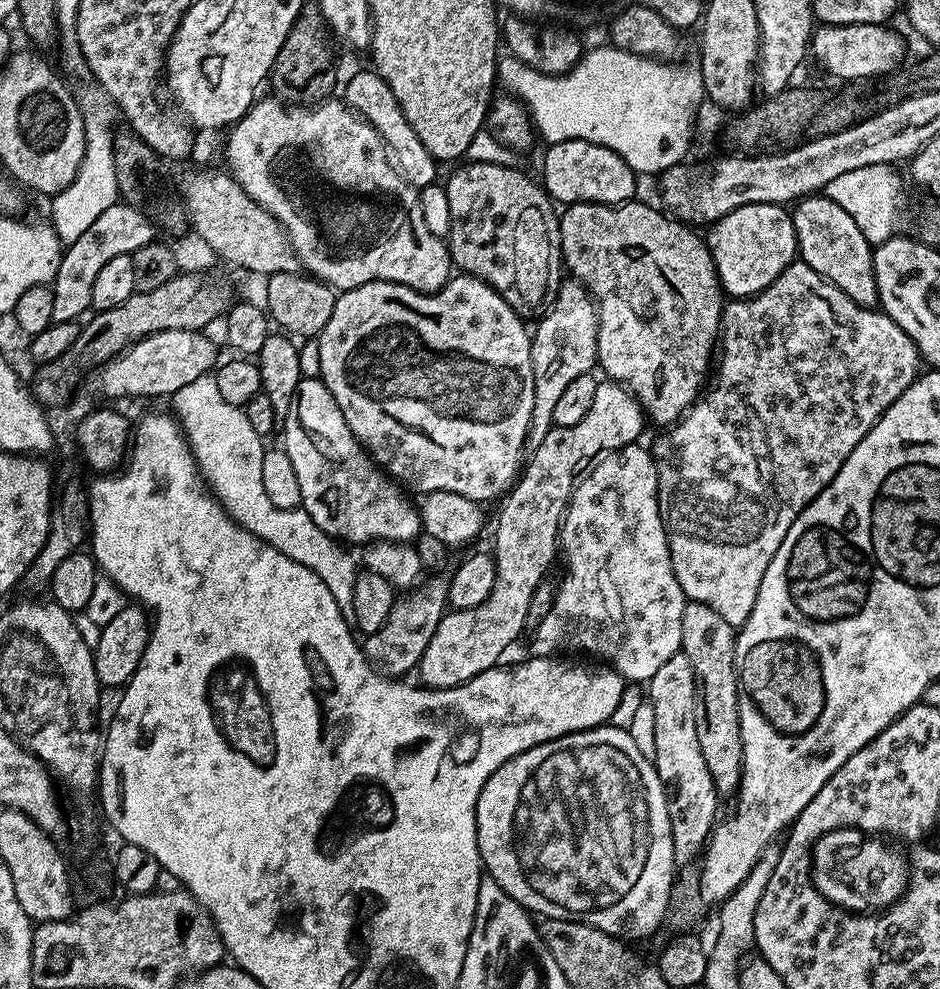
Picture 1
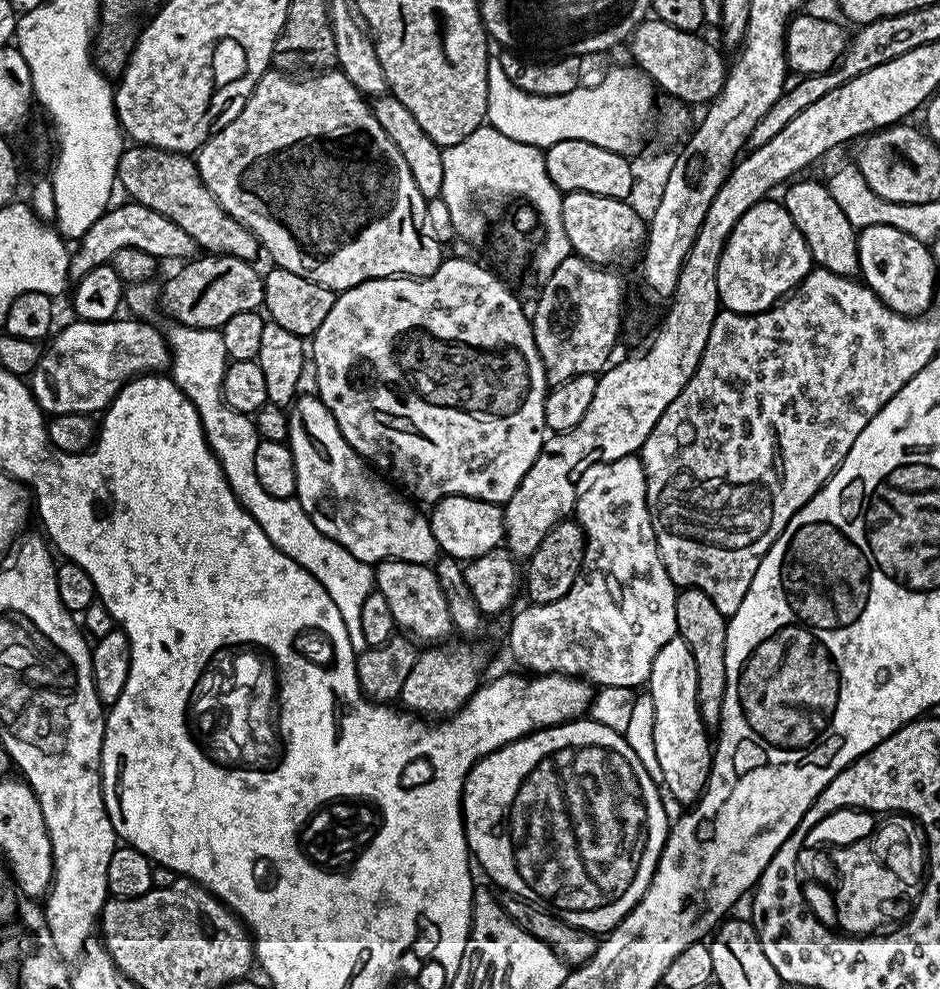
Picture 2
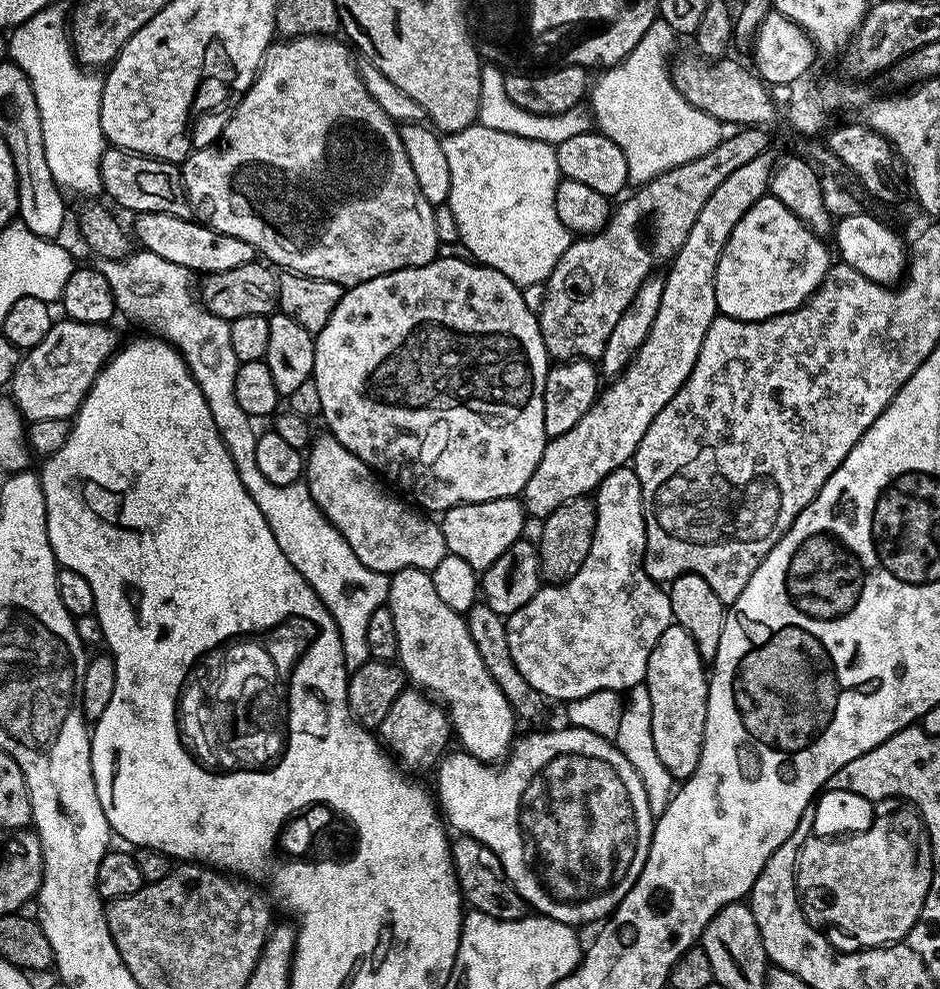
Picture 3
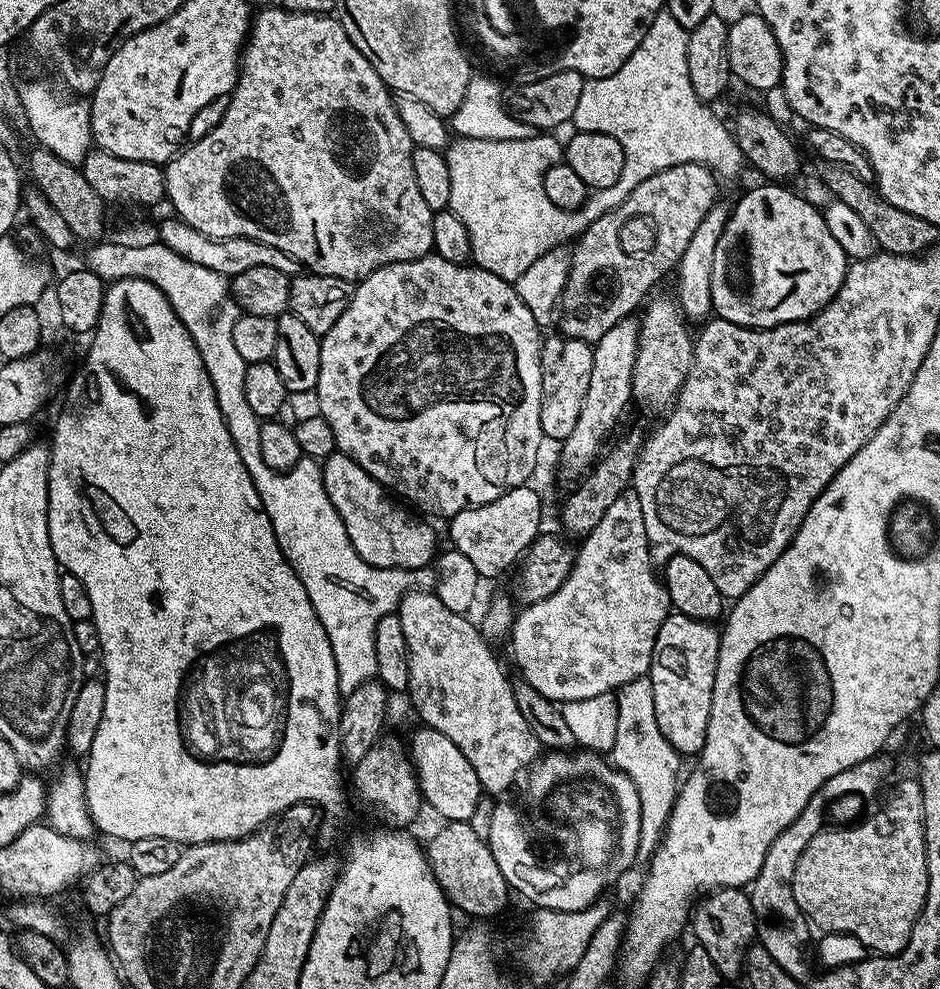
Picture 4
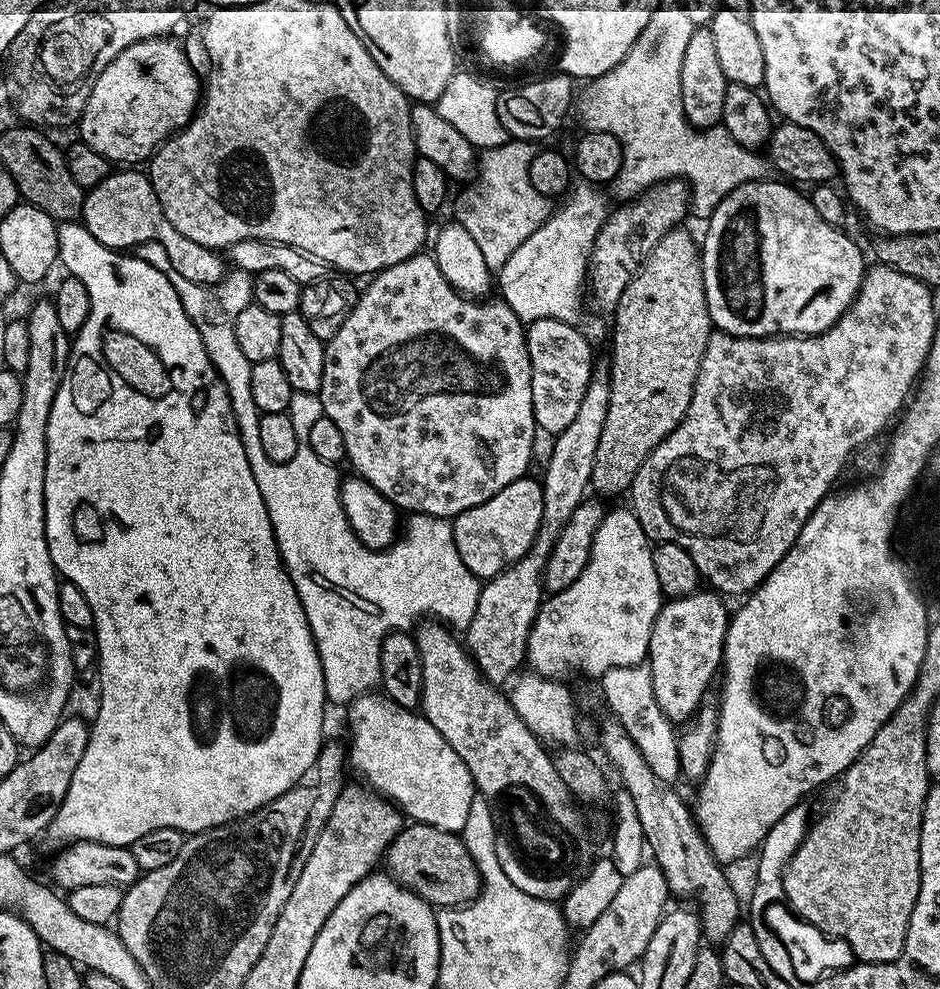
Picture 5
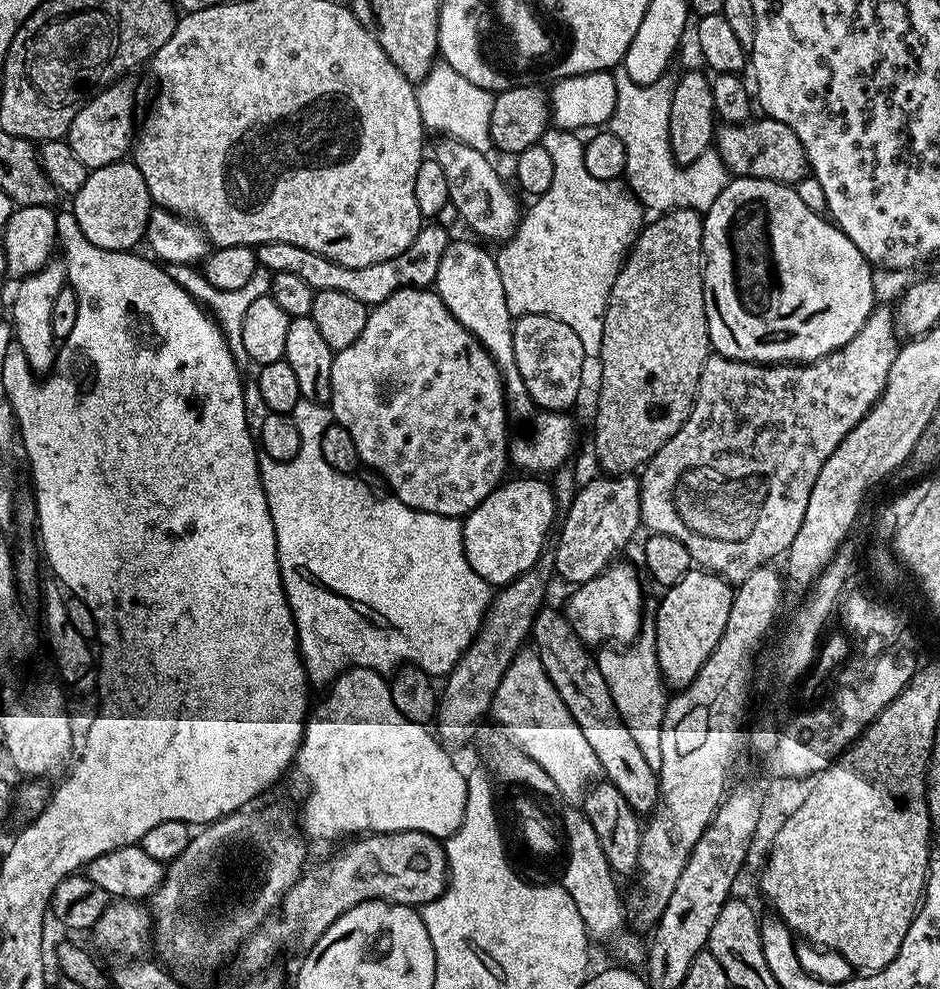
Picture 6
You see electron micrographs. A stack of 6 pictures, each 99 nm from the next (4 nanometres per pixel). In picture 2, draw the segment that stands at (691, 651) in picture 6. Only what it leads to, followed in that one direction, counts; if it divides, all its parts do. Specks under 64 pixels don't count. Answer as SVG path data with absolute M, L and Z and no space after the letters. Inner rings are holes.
M677 634L673 640L666 642L662 650L658 650L658 658L654 658L654 666L650 670L650 678L646 685L647 695L654 702L654 750L658 754L658 766L662 766L662 784L668 792L683 806L691 806L699 800L708 781L712 769L713 745L710 743L710 732L700 717L698 702L698 670L694 666L694 654L690 654L690 646Z

